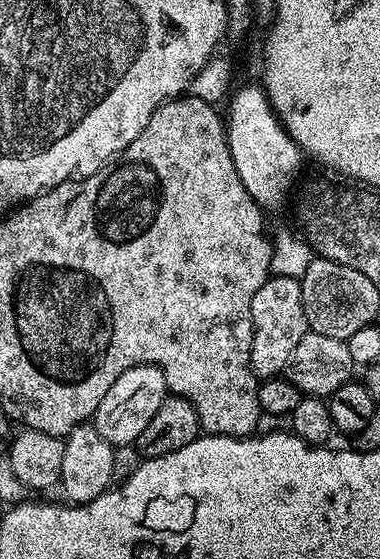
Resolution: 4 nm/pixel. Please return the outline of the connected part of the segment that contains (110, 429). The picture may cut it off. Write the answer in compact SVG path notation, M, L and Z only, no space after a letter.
M140 364L129 368L119 378L115 378L115 386L103 394L103 402L93 412L91 423L95 430L108 444L136 445L139 434L143 434L147 422L155 418L167 395L167 385L163 374L153 364Z

